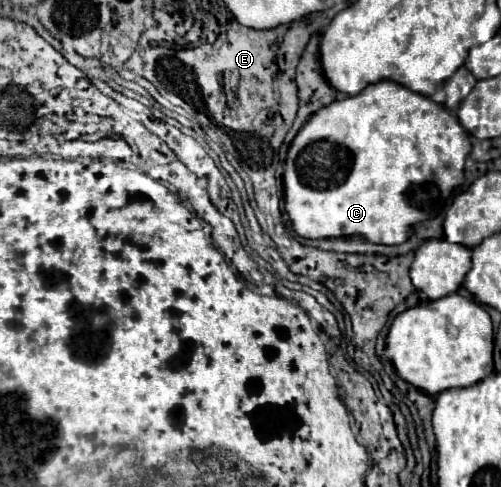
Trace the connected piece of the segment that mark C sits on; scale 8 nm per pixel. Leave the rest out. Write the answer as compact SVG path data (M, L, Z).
M381 80L381 82L375 82L375 84L367 86L363 92L359 92L355 96L347 96L343 100L331 102L331 106L323 106L323 110L319 110L319 114L313 114L303 124L303 130L299 130L299 134L295 136L295 142L291 142L289 152L287 152L287 160L285 160L285 172L283 172L285 210L291 218L293 230L303 238L361 236L371 244L397 246L397 244L403 244L409 238L409 234L411 234L411 230L417 222L431 220L447 208L447 200L451 200L453 190L465 182L463 166L465 166L465 158L467 158L469 152L471 152L471 140L469 140L469 134L465 132L465 128L461 126L457 116L449 114L441 104L433 102L431 98L427 98L423 94L411 92L411 90L407 90L405 86L401 86L393 80Z

